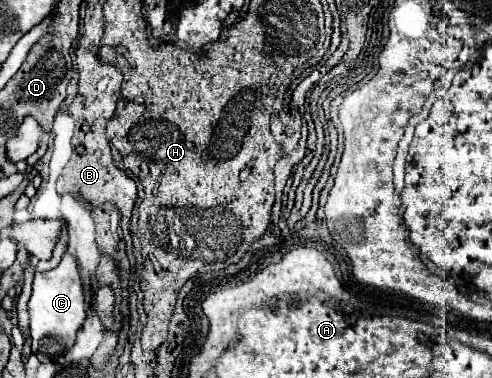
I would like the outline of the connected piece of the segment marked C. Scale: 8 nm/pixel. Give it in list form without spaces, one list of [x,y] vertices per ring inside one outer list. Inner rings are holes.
[[[64,254],[62,262],[54,270],[34,276],[28,312],[30,312],[32,352],[38,356],[40,362],[56,360],[74,346],[76,334],[86,320],[86,298],[74,256]]]

